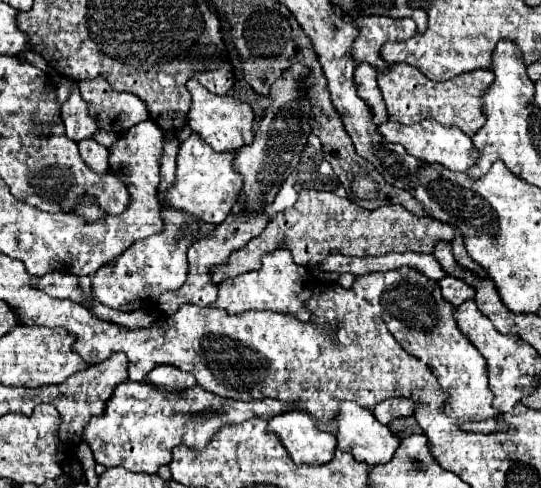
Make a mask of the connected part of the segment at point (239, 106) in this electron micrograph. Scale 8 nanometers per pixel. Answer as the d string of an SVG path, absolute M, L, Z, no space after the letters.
M198 81L186 83L188 91L192 93L192 109L188 113L188 125L192 131L202 135L214 151L238 151L244 145L250 145L254 141L254 113L248 103L238 103L232 95L220 97L210 93L206 87L202 87Z

